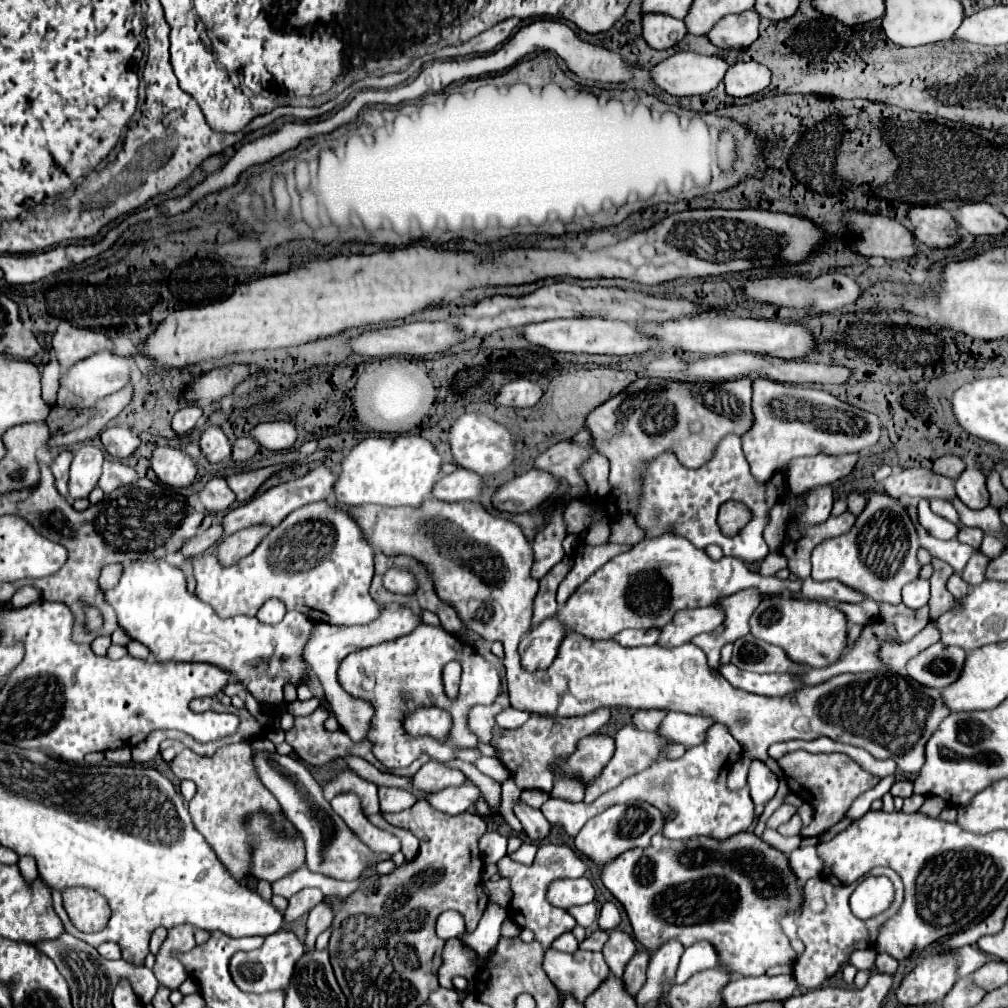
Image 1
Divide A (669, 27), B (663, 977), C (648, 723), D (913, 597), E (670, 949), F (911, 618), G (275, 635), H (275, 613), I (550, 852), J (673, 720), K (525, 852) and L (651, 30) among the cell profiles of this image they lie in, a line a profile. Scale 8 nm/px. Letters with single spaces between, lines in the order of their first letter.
A L
B E
C
D
F
G
H
I
J
K

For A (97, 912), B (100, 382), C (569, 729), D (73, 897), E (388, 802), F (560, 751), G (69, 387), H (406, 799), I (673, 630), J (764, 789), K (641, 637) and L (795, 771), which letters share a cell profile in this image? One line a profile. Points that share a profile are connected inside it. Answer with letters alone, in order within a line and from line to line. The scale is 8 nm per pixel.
A D
B G
C F
E H
I
J
K
L

